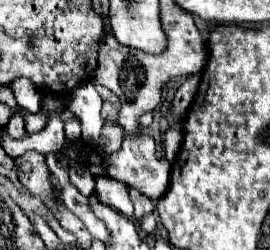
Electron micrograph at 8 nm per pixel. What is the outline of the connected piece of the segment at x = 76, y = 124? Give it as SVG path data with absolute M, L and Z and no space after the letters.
M71 119L64 124L65 136L70 140L77 140L81 137L81 124L79 119Z

